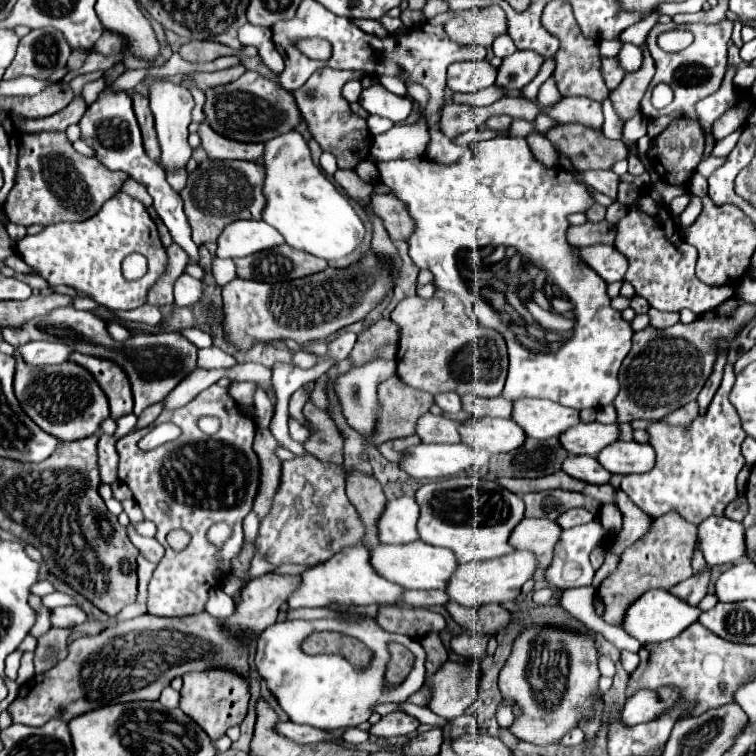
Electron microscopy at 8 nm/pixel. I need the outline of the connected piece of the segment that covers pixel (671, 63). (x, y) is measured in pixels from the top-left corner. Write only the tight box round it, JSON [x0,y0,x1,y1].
[641,19,733,138]

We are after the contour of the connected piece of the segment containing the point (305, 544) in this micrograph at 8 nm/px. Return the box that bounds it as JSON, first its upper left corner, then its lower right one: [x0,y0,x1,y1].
[255,456,363,564]

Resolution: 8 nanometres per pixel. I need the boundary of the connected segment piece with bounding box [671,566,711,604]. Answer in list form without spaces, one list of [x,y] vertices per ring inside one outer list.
[[[703,568],[701,572],[693,574],[689,580],[677,584],[671,588],[671,592],[683,600],[687,600],[689,604],[699,604],[703,600],[703,596],[707,594],[707,586],[709,586],[709,578],[711,578],[711,568]]]

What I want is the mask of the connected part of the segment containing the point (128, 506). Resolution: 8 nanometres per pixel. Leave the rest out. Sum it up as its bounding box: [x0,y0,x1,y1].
[121,499,144,522]

